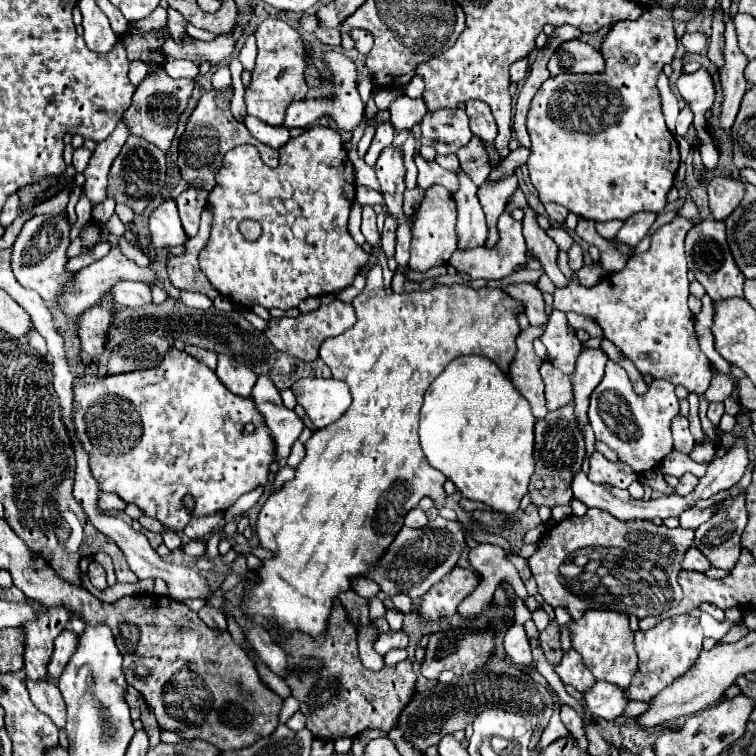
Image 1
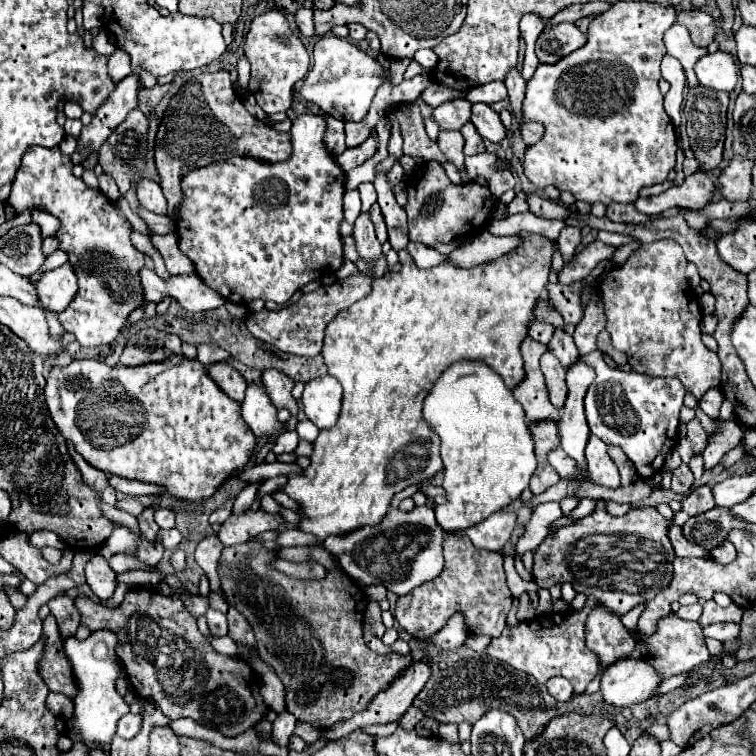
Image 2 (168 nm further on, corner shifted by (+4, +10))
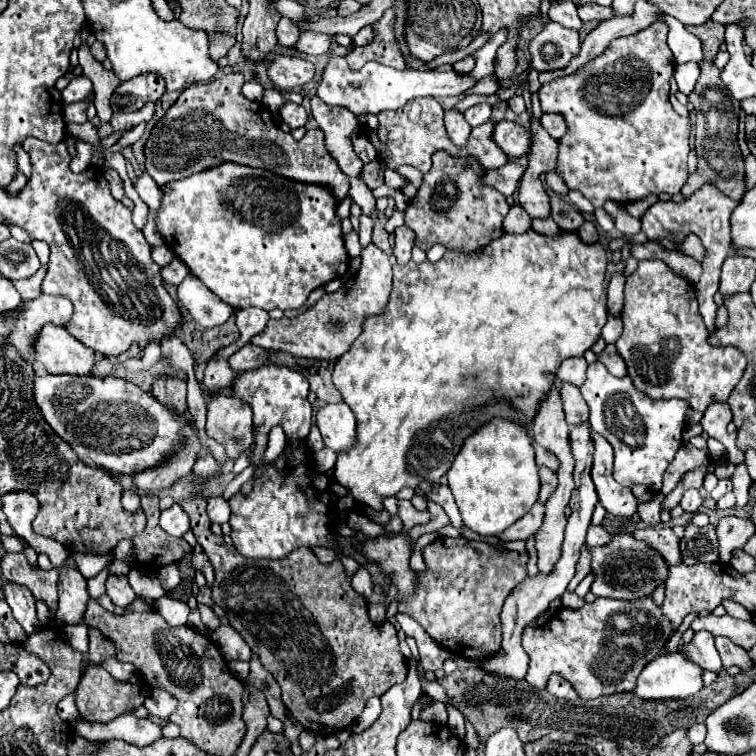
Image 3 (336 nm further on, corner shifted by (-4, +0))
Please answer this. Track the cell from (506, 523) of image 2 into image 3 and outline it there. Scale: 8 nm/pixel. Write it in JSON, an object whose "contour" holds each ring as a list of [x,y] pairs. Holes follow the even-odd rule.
{"contour":[[[535,504],[523,518],[519,518],[513,526],[509,526],[505,532],[501,532],[497,538],[501,542],[511,542],[511,540],[527,540],[529,536],[533,536],[533,532],[537,532],[537,528],[543,522],[543,512],[545,506],[543,504]]]}

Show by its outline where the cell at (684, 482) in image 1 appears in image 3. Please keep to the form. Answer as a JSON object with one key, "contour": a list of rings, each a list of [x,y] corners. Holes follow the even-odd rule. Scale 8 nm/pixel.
{"contour":[[[691,488],[691,490],[687,490],[687,492],[683,494],[683,500],[681,500],[681,508],[683,508],[685,512],[693,512],[693,514],[695,514],[695,512],[701,508],[701,504],[703,504],[703,498],[701,498],[699,490]]]}

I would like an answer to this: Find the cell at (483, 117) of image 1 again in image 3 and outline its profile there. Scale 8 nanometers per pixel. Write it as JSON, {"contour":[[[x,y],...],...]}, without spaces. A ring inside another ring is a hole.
{"contour":[[[495,122],[495,132],[493,132],[493,142],[509,156],[509,158],[519,158],[527,154],[527,148],[531,146],[531,136],[529,130],[515,124],[515,122]]]}

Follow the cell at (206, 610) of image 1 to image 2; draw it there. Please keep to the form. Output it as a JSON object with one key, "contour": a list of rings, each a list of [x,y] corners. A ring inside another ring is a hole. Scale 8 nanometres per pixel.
{"contour":[[[207,610],[207,622],[209,622],[209,630],[215,636],[225,636],[227,634],[227,618],[225,614],[217,612],[217,610]]]}

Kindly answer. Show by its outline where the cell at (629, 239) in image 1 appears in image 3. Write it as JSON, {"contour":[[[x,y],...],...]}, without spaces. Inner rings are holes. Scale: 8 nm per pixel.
{"contour":[[[703,184],[699,190],[693,192],[691,198],[679,202],[679,204],[665,204],[665,202],[657,202],[651,208],[647,208],[647,212],[641,218],[641,226],[643,232],[649,236],[649,240],[657,240],[657,238],[665,238],[667,232],[679,232],[681,234],[681,242],[685,240],[687,232],[695,232],[705,250],[707,256],[703,258],[701,266],[703,266],[703,274],[699,284],[695,286],[697,290],[697,300],[699,300],[699,312],[705,320],[705,326],[709,330],[709,334],[713,334],[717,330],[715,326],[715,312],[717,312],[717,304],[713,302],[713,294],[719,290],[719,274],[721,274],[721,264],[725,262],[725,258],[731,254],[731,234],[729,234],[729,216],[733,212],[733,208],[737,206],[735,200],[731,200],[729,196],[725,196],[721,190],[717,190],[713,184]]]}

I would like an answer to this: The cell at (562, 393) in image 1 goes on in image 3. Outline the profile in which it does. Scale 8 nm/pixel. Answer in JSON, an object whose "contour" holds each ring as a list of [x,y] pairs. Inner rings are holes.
{"contour":[[[563,382],[561,384],[561,400],[563,400],[563,410],[565,410],[567,424],[575,426],[575,424],[587,422],[587,418],[589,418],[587,402],[583,400],[577,386],[573,386],[569,382]]]}

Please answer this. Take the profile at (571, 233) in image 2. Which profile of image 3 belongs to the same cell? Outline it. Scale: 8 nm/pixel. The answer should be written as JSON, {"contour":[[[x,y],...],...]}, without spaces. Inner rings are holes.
{"contour":[[[589,220],[583,222],[583,226],[577,230],[577,236],[579,236],[585,244],[595,244],[595,242],[599,240],[599,232],[597,232],[595,224],[589,222]]]}

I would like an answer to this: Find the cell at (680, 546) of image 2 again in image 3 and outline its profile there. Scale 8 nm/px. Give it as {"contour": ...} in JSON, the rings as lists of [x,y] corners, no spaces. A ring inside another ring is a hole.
{"contour":[[[669,526],[661,528],[645,528],[635,530],[633,536],[639,536],[639,540],[647,540],[653,548],[659,548],[661,556],[667,560],[667,564],[675,566],[681,562],[681,550],[679,550],[679,538]]]}

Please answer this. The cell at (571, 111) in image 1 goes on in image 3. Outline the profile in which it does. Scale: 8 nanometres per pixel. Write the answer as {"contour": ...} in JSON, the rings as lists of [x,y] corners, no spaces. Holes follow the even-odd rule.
{"contour":[[[657,20],[655,24],[651,24],[649,28],[645,28],[643,32],[637,32],[633,36],[627,38],[617,38],[613,40],[603,54],[595,56],[593,60],[589,60],[585,66],[581,66],[577,72],[563,76],[563,78],[555,78],[551,80],[551,84],[543,84],[539,90],[539,100],[541,100],[541,112],[543,114],[561,114],[565,124],[567,124],[567,134],[559,140],[559,156],[557,156],[557,166],[555,166],[555,174],[559,174],[569,190],[579,190],[595,208],[603,208],[605,202],[617,202],[617,204],[631,204],[637,202],[649,194],[661,194],[661,192],[669,192],[669,194],[677,194],[685,180],[687,180],[687,154],[689,154],[689,132],[691,132],[691,124],[687,118],[681,118],[679,114],[675,114],[675,110],[671,108],[669,102],[669,82],[673,76],[673,54],[667,46],[667,32],[669,26],[663,20]]]}

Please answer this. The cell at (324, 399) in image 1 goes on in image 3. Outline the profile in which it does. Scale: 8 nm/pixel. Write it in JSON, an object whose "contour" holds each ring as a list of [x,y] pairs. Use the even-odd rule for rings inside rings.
{"contour":[[[345,402],[319,408],[315,424],[327,448],[339,452],[349,450],[355,444],[355,416]]]}

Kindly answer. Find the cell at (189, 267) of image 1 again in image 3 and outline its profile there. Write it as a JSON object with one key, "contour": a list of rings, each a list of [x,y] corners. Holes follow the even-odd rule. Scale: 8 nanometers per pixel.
{"contour":[[[177,256],[173,258],[173,262],[171,262],[169,266],[161,268],[161,276],[163,276],[163,280],[165,280],[167,284],[173,284],[173,286],[177,286],[187,274],[189,274],[189,268],[187,268],[187,266],[183,264],[183,260],[179,260]]]}

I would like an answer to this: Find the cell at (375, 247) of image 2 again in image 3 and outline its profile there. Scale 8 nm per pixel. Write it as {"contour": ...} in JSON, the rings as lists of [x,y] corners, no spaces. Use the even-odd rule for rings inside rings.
{"contour":[[[373,242],[361,252],[361,268],[351,276],[351,282],[345,282],[345,290],[337,290],[333,294],[325,294],[321,304],[305,310],[297,318],[281,318],[269,320],[265,330],[251,338],[251,344],[261,346],[265,350],[289,352],[297,358],[311,360],[337,360],[343,356],[353,340],[361,332],[361,324],[365,316],[373,316],[383,312],[391,292],[391,262],[389,256],[383,254]]]}

